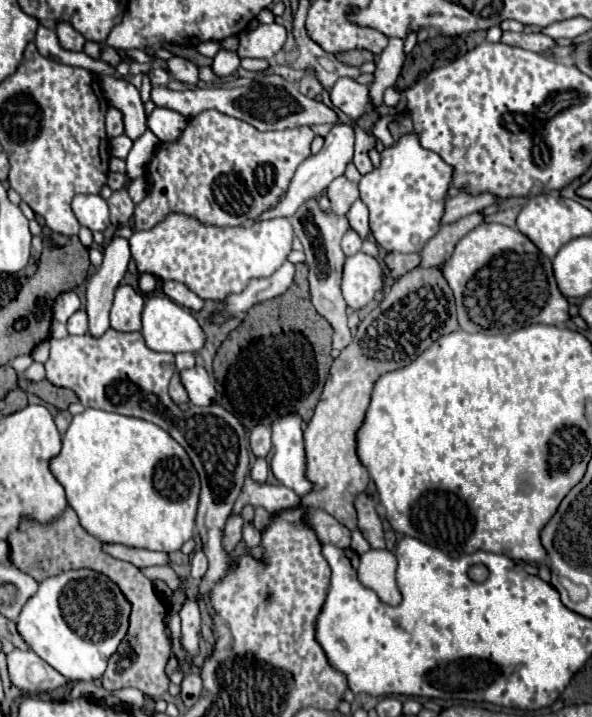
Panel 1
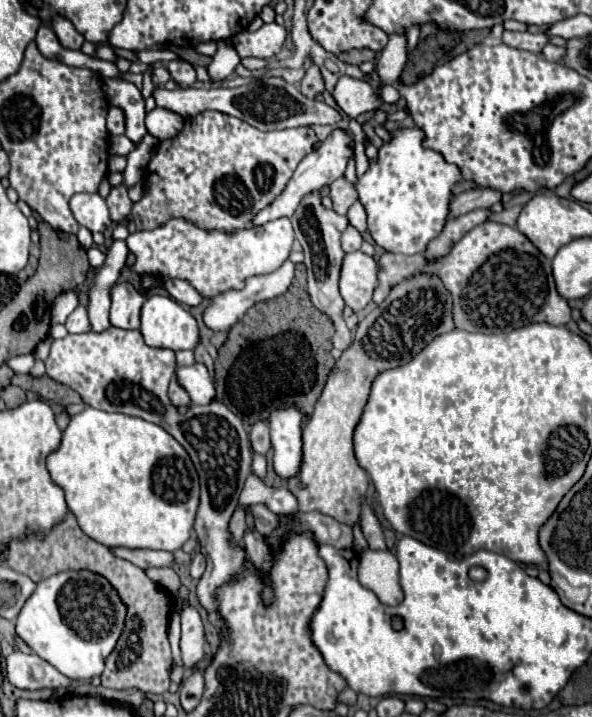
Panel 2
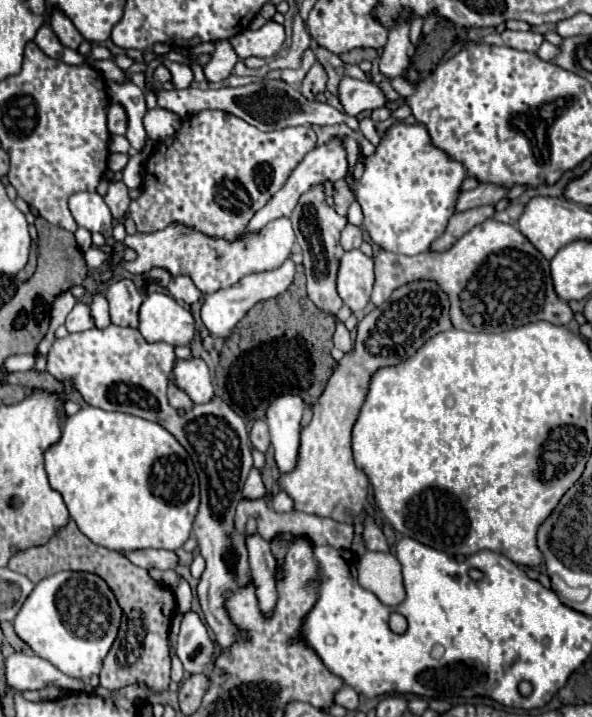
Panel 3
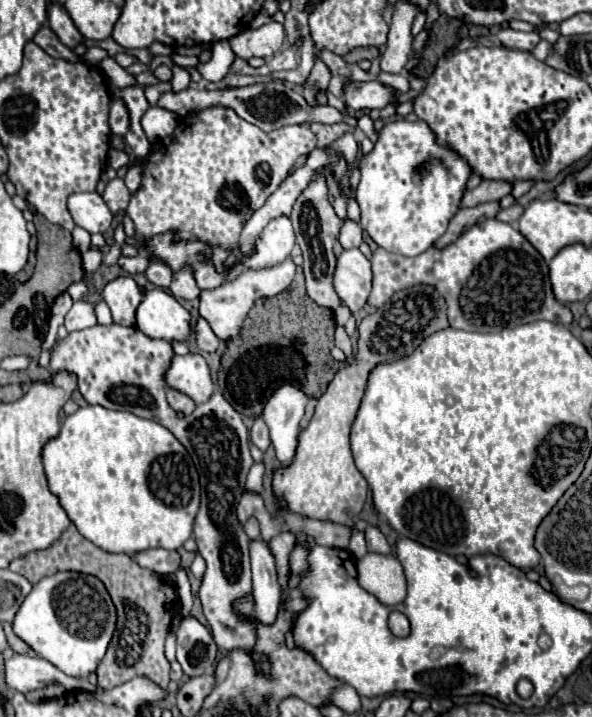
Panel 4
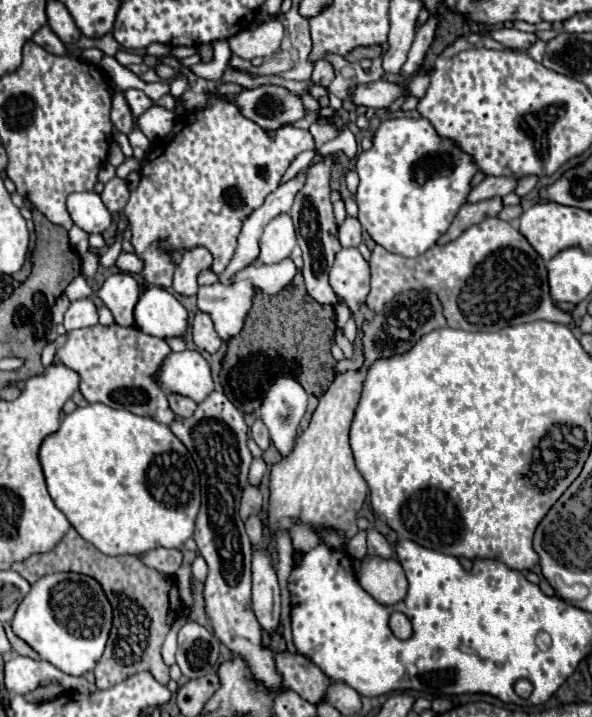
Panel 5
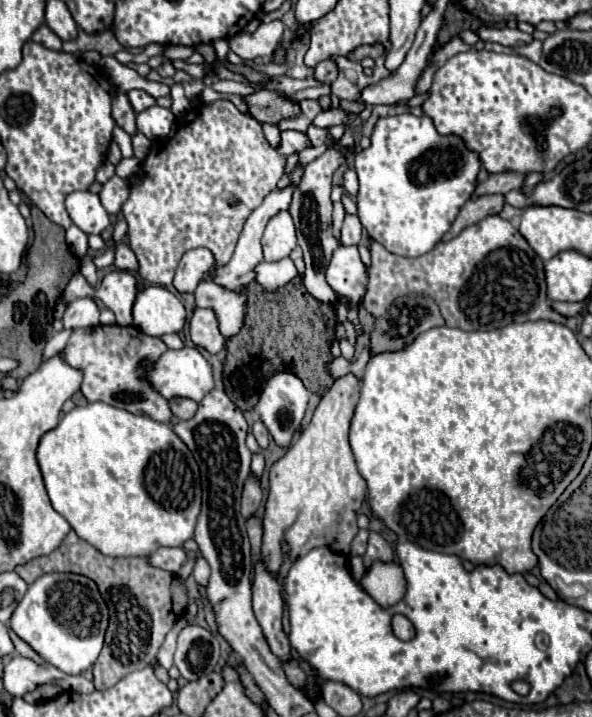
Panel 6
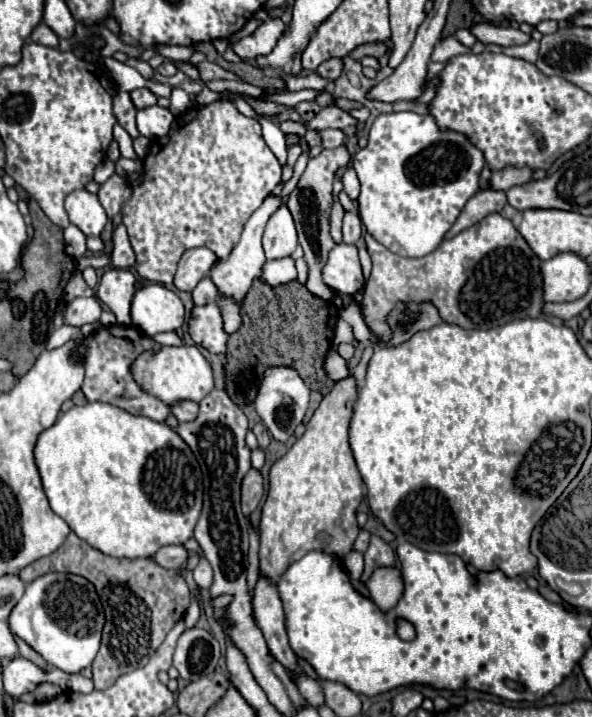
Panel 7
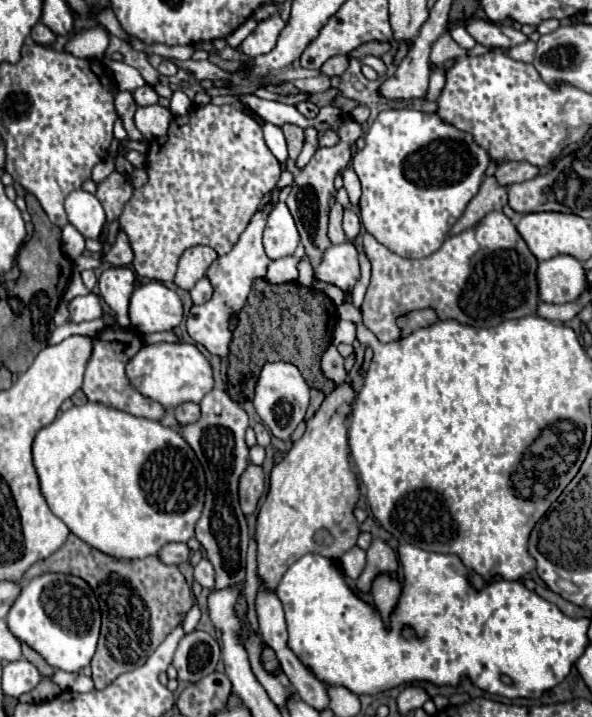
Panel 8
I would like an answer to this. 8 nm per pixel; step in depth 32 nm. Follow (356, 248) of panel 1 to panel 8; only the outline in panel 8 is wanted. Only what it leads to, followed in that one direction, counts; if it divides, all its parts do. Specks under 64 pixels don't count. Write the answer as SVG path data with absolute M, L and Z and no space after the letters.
M350 208L344 210L344 234L346 234L346 240L354 240L360 234L360 218Z

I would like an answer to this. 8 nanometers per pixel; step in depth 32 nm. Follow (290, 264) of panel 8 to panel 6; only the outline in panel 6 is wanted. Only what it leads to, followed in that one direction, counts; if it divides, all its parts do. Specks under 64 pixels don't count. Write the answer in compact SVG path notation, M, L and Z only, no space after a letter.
M282 258L278 262L262 262L256 268L256 282L270 292L278 290L280 286L288 284L294 278L296 278L296 266L290 258Z

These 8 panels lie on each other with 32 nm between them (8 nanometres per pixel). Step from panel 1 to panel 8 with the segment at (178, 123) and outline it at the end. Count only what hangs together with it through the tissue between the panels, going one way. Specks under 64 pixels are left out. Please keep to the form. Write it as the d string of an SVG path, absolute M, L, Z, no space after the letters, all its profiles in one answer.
M152 104L152 106L144 106L138 108L134 114L134 124L136 128L148 138L162 138L168 132L172 120L172 112L168 108L162 108L160 104Z

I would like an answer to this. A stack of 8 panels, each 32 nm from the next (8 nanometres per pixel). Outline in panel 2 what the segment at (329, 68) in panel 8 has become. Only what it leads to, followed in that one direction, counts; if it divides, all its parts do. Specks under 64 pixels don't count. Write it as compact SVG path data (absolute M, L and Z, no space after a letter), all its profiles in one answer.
M312 64L304 76L304 80L300 82L300 92L306 98L316 98L316 94L324 92L324 78L320 68L316 68L316 64Z

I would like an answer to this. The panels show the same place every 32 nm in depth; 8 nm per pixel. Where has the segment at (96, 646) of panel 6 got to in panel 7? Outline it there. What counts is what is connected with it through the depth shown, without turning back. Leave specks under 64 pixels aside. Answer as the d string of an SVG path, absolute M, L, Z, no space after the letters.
M44 574L26 584L24 596L8 616L8 626L14 636L32 646L50 666L76 674L92 664L100 648L104 608L86 578L74 574Z

